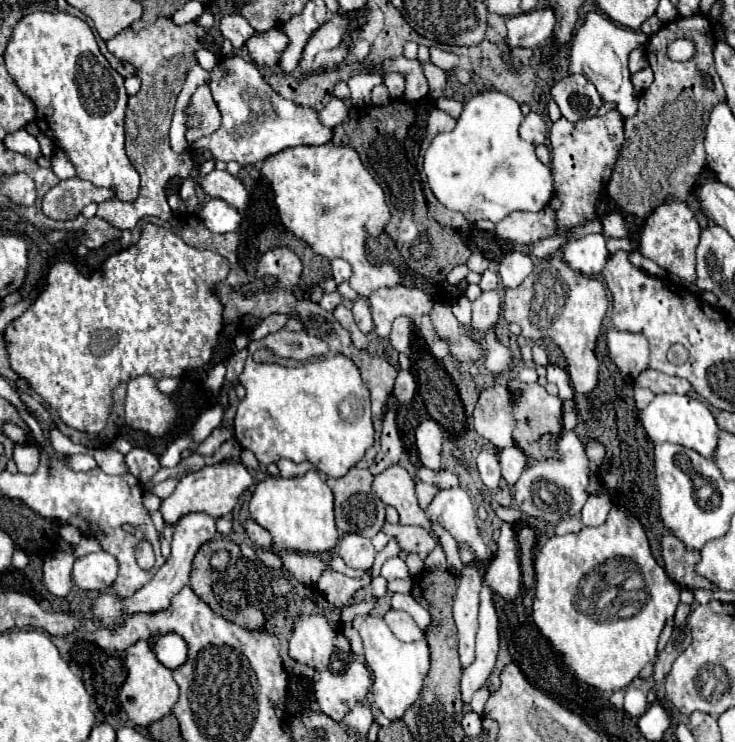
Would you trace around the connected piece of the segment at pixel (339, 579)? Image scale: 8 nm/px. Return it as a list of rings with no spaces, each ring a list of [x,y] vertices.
[[[326,568],[318,580],[318,588],[320,592],[326,596],[326,600],[338,608],[350,606],[352,604],[352,594],[366,586],[370,582],[370,576],[364,576],[360,580],[356,578],[348,578],[340,572],[334,572],[332,568]]]

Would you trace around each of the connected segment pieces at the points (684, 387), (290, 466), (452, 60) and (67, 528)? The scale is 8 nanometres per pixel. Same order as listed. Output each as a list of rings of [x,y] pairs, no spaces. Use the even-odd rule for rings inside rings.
[[[644,370],[638,378],[636,378],[636,386],[646,386],[650,388],[654,394],[662,394],[662,392],[680,392],[680,394],[690,394],[692,392],[692,384],[684,378],[678,376],[668,376],[662,374],[658,370]]]
[[[278,460],[276,464],[278,464],[282,476],[304,474],[304,472],[308,472],[308,470],[316,470],[316,466],[310,464],[310,462],[300,462],[300,464],[296,464],[296,462],[292,462],[292,460]]]
[[[430,48],[430,58],[432,58],[432,64],[436,64],[442,70],[448,70],[448,68],[458,64],[458,56],[456,54],[444,52],[440,48]]]
[[[62,524],[60,526],[60,538],[64,538],[66,542],[72,542],[72,544],[78,544],[82,538],[82,532],[70,524]]]

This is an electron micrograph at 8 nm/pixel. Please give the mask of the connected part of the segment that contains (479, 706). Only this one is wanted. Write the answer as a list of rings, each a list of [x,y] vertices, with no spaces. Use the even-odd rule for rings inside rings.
[[[480,688],[480,690],[476,690],[474,692],[474,696],[472,696],[472,702],[470,702],[470,706],[472,706],[472,710],[474,712],[478,712],[478,714],[482,714],[482,710],[484,710],[484,704],[486,704],[486,700],[488,700],[488,690],[486,688]]]

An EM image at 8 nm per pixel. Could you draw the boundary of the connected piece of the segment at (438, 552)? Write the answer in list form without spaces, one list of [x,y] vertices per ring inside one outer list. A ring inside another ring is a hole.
[[[436,548],[428,554],[428,558],[424,560],[424,568],[426,570],[446,570],[446,556],[442,548]]]

